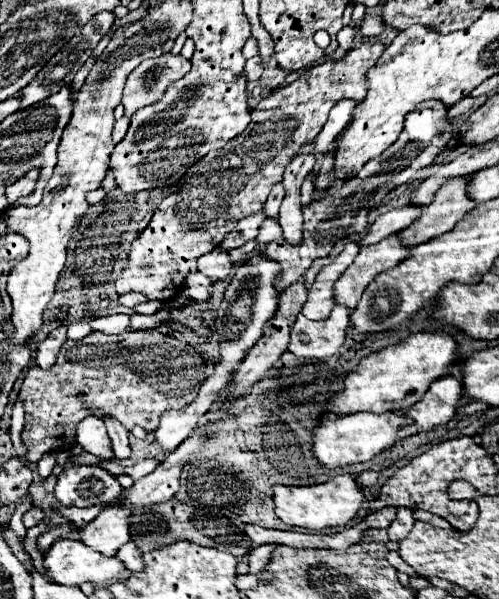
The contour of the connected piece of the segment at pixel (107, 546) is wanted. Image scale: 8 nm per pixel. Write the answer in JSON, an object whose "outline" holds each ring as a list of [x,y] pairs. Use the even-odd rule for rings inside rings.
{"outline":[[[107,507],[97,519],[79,529],[79,541],[93,551],[113,557],[129,541],[129,509]]]}

